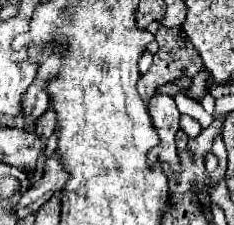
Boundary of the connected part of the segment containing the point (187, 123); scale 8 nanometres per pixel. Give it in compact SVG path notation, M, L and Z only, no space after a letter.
M182 115L182 119L180 119L180 128L188 134L189 138L196 138L201 132L200 124L188 115Z

